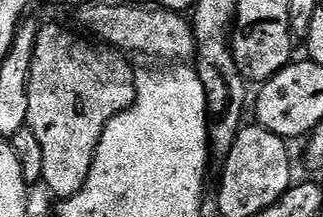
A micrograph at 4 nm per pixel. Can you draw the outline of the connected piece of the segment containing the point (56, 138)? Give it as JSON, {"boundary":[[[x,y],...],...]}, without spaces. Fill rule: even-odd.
{"boundary":[[[43,25],[38,31],[36,48],[32,56],[26,125],[36,136],[36,140],[40,140],[40,148],[44,151],[41,185],[47,186],[58,200],[76,196],[76,192],[84,188],[88,172],[92,168],[94,153],[100,144],[100,136],[108,120],[112,120],[133,104],[138,87],[136,70],[130,67],[131,59],[123,51],[115,50],[105,44],[90,42],[77,38],[72,31],[65,30],[62,26]]]}

